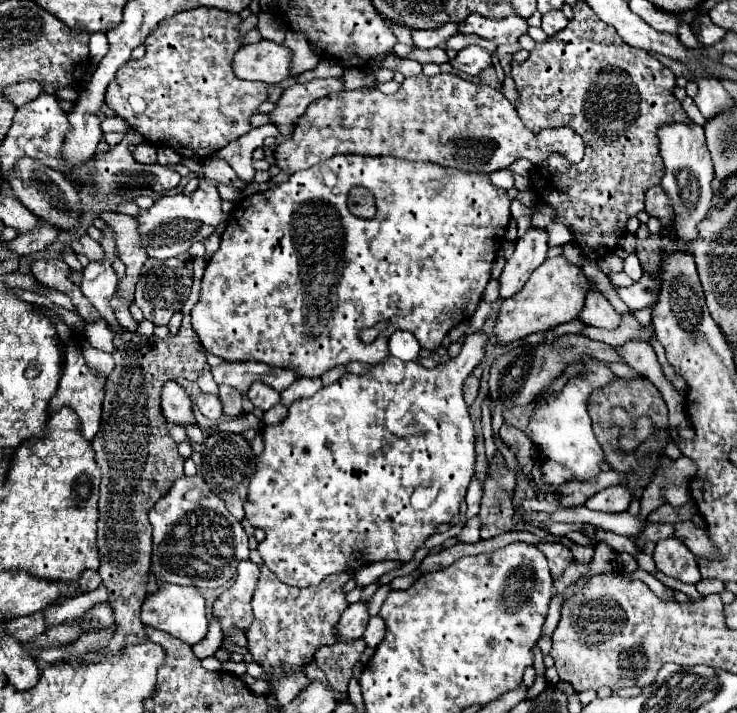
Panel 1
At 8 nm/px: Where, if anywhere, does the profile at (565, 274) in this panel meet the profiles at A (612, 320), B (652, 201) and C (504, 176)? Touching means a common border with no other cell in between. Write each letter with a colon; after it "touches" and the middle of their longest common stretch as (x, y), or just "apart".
A: touches (583, 302)
B: apart
C: apart

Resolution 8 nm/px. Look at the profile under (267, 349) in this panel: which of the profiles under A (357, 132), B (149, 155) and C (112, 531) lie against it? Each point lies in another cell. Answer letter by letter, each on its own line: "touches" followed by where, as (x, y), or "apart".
A: touches (393, 157)
B: apart
C: touches (196, 334)

